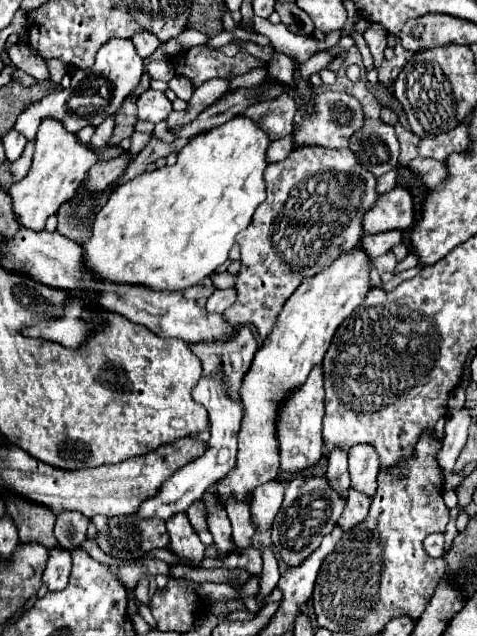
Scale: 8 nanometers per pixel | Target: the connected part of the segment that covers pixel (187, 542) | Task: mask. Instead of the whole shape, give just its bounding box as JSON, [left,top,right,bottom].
[167,515,205,567]

